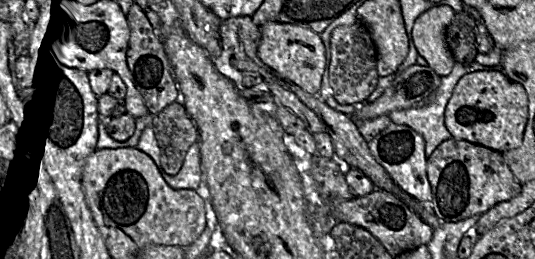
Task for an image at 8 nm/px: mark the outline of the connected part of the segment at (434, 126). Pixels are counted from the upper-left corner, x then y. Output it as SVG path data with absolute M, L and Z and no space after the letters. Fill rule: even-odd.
M455 61L450 74L441 77L438 88L426 104L393 111L389 117L393 123L407 125L421 134L425 140L426 156L429 157L443 141L453 138L445 125L445 109L457 82L467 73L490 70L503 71L503 67L477 62L464 65Z

